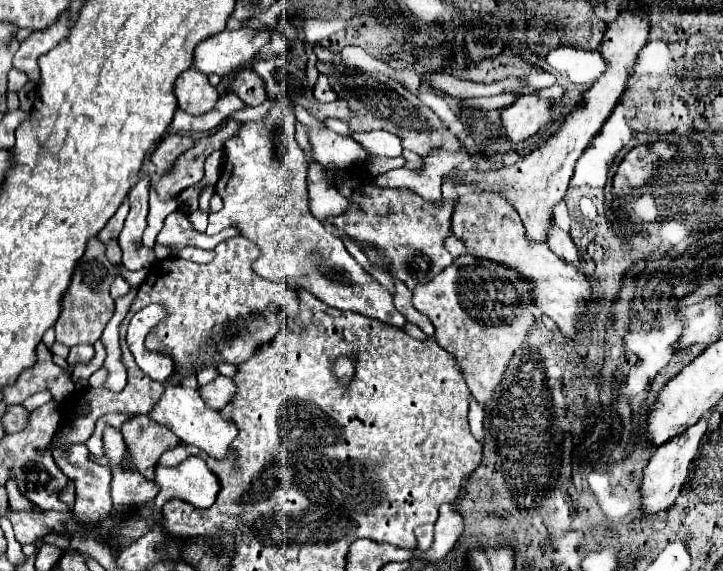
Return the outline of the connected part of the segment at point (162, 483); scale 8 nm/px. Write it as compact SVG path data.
M197 455L187 457L175 467L157 467L155 481L161 487L155 507L163 507L169 499L181 499L203 509L211 507L219 493L219 479Z

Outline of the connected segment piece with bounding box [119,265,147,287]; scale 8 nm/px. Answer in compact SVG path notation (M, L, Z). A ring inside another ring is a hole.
M119 265L119 269L121 269L123 277L127 279L127 283L129 283L129 285L133 285L133 287L139 287L139 285L143 283L145 275L147 275L147 269L141 269L141 271L127 271L123 265Z

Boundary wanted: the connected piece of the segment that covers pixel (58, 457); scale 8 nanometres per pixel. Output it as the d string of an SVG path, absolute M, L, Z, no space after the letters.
M75 443L75 445L57 445L55 449L51 449L53 459L57 463L57 467L75 481L75 505L73 513L76 520L83 524L84 528L88 528L94 523L106 518L112 511L112 499L109 497L109 483L111 483L111 471L109 467L97 465L93 461L89 461L89 449L83 443Z

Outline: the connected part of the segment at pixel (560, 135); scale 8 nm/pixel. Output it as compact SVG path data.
M623 7L623 15L615 19L615 23L607 25L605 39L601 45L601 57L607 63L607 69L601 73L601 77L581 95L581 101L565 115L563 125L537 149L533 149L527 157L519 159L513 167L503 167L499 171L479 173L479 171L459 171L457 173L457 185L463 185L471 191L495 191L503 195L507 201L513 203L513 207L519 211L523 225L527 229L527 237L535 243L545 243L547 239L547 227L553 219L553 207L563 201L569 179L573 175L573 167L589 141L601 131L607 117L613 113L615 105L619 103L625 83L629 77L629 67L637 61L639 51L647 43L649 37L649 23L647 19L633 17L629 7Z

